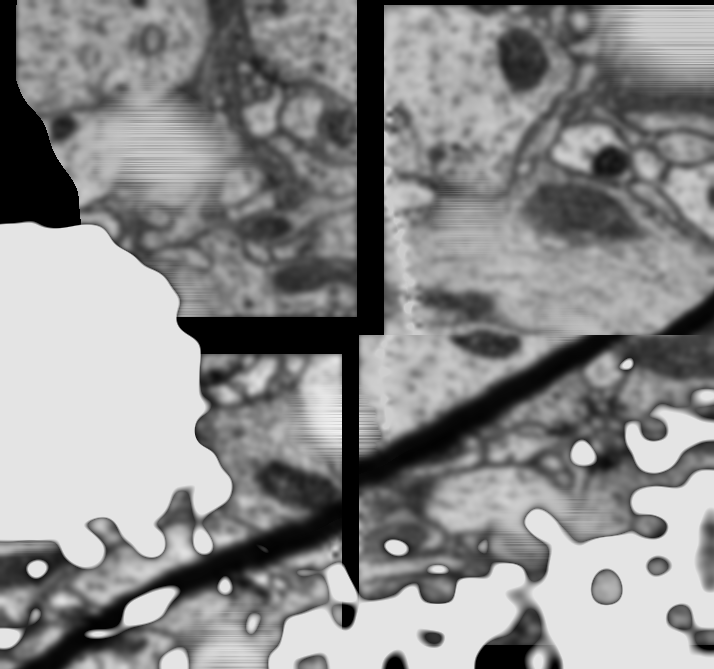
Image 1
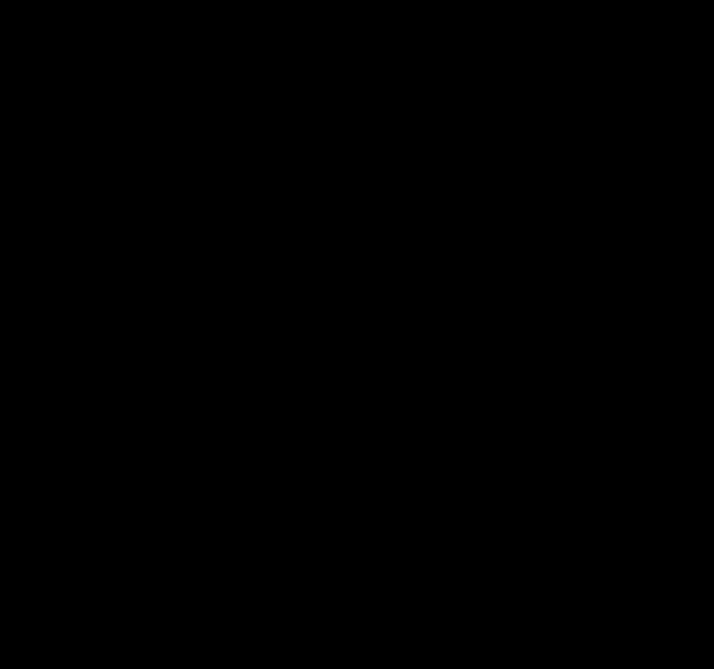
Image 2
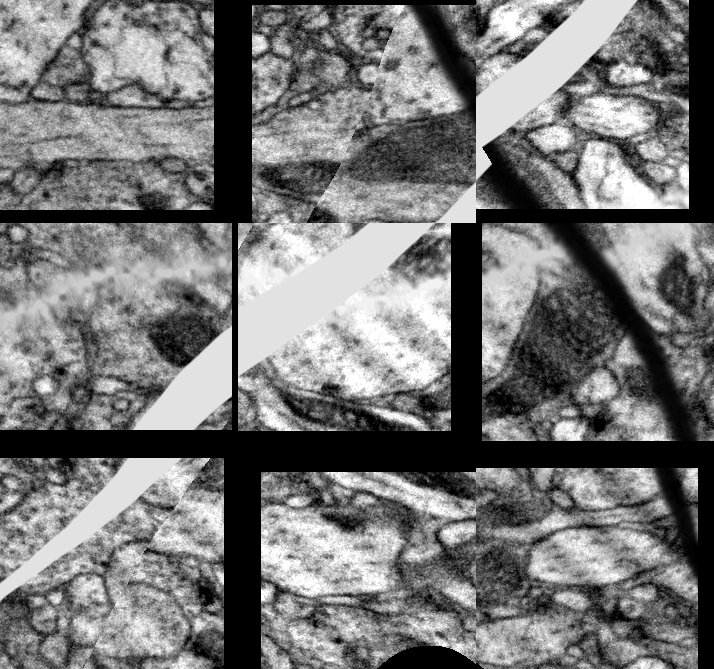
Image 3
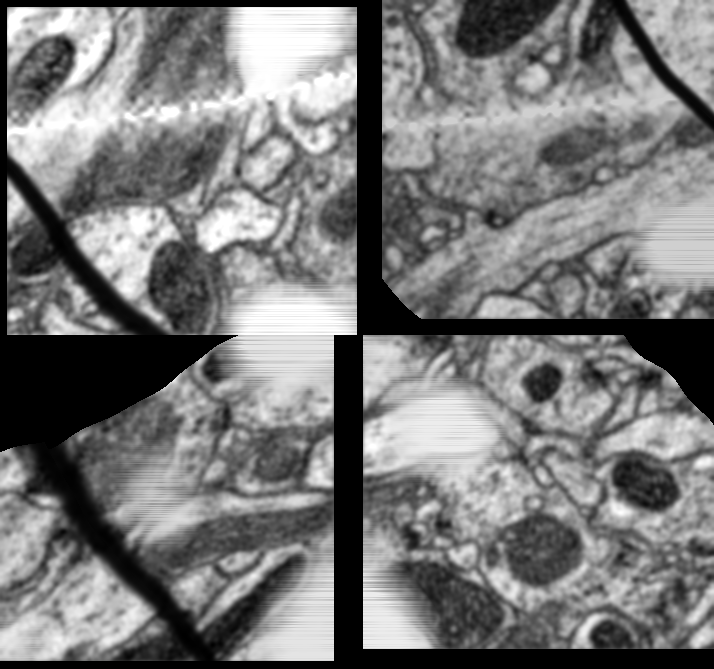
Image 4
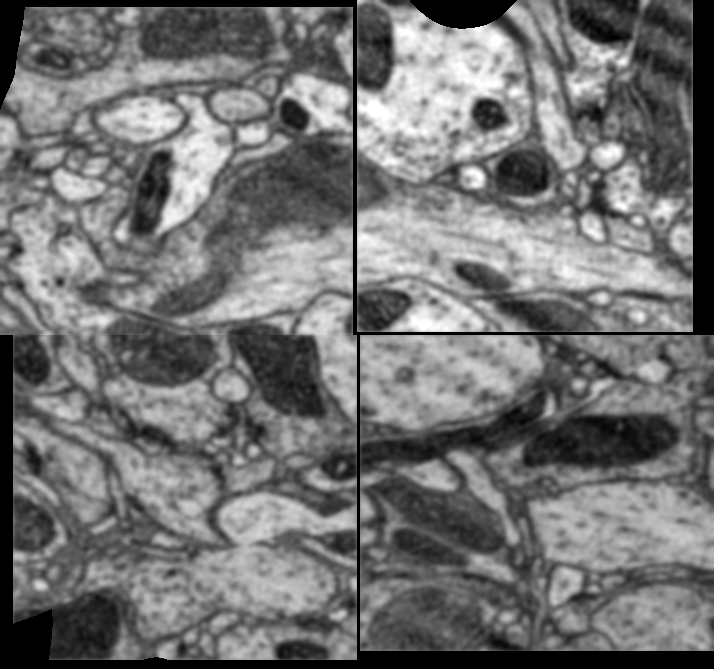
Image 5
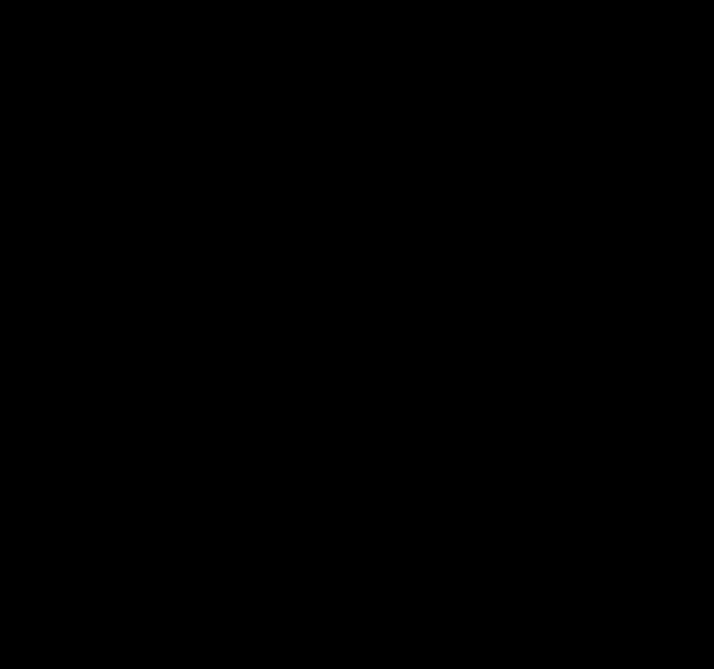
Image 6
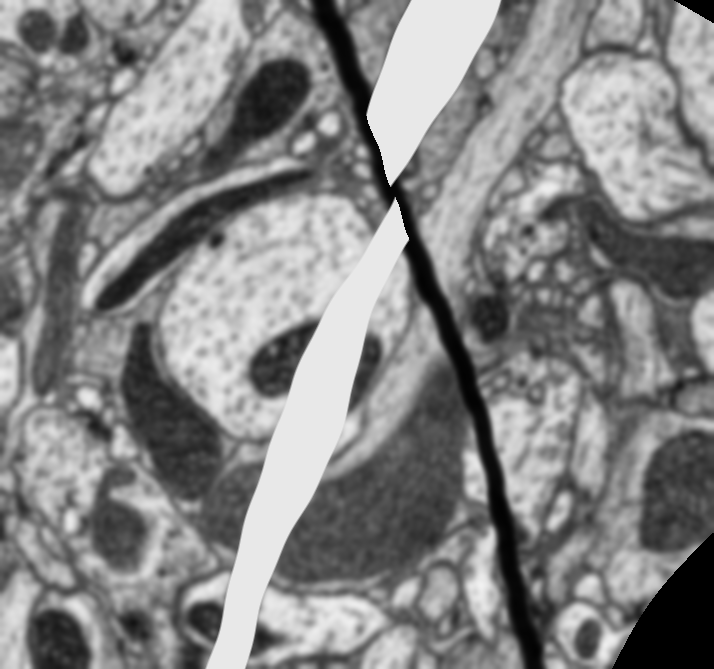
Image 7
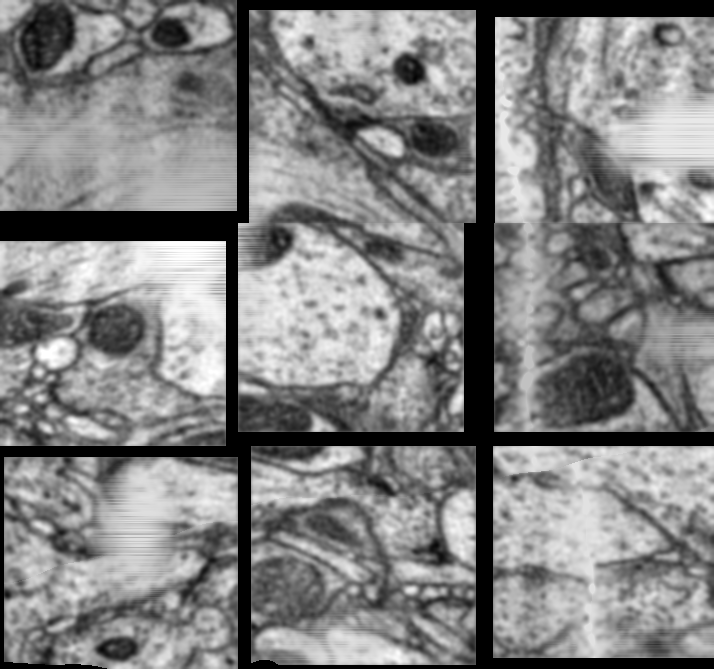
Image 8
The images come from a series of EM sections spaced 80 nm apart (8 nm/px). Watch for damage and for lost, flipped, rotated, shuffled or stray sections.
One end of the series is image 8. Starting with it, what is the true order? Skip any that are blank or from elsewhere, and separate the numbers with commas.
8, 1, 5, 4, 7, 3

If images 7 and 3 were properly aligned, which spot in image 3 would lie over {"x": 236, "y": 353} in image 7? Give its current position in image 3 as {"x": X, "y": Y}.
{"x": 430, "y": 305}

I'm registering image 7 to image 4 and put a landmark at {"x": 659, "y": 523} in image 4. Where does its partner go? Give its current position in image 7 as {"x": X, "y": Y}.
{"x": 94, "y": 666}

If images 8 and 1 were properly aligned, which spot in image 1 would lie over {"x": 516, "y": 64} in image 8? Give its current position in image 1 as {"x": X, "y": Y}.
{"x": 268, "y": 44}

